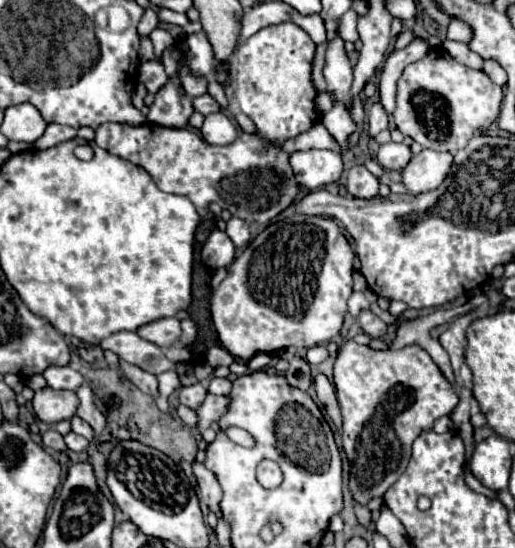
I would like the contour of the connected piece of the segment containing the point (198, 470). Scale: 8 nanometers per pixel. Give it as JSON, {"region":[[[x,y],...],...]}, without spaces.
{"region":[[[193,461],[193,473],[195,473],[195,477],[197,477],[197,483],[199,483],[203,501],[207,503],[207,507],[209,507],[211,511],[217,513],[217,517],[221,517],[221,513],[219,513],[221,485],[219,485],[215,473],[211,473],[211,471],[209,471],[203,463],[199,463],[199,461]]]}

